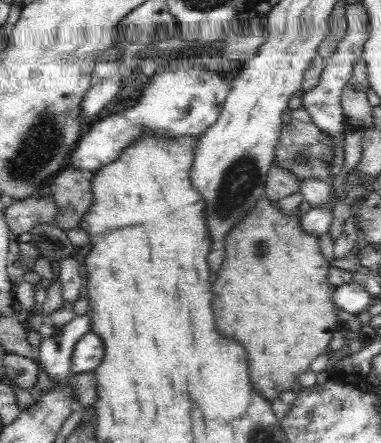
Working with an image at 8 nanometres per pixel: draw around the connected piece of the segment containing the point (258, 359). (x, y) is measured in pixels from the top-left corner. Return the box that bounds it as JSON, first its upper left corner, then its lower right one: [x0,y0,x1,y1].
[212,197,339,405]

